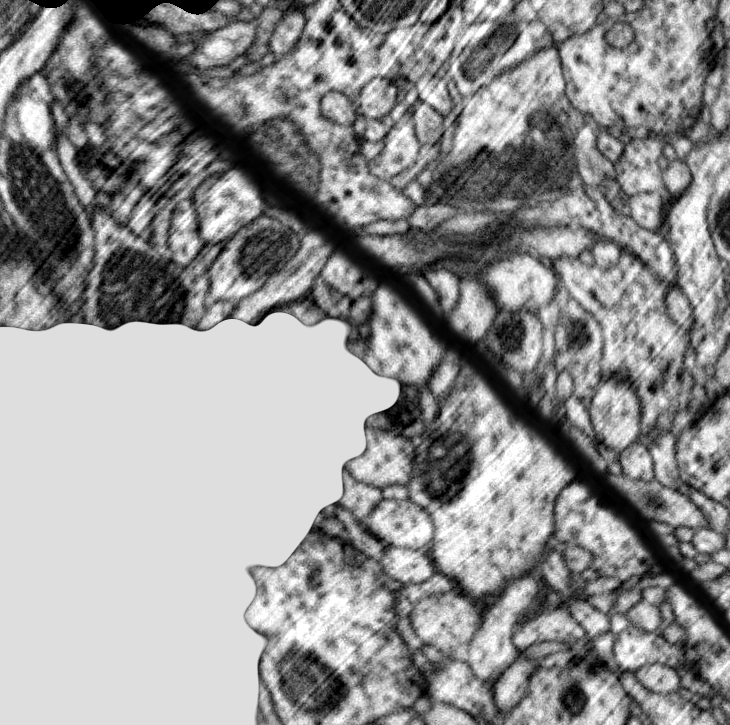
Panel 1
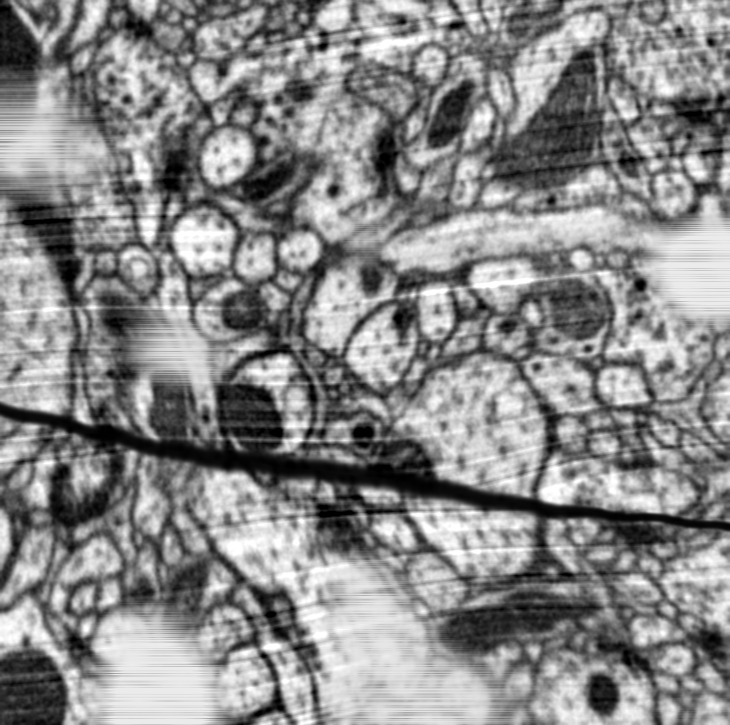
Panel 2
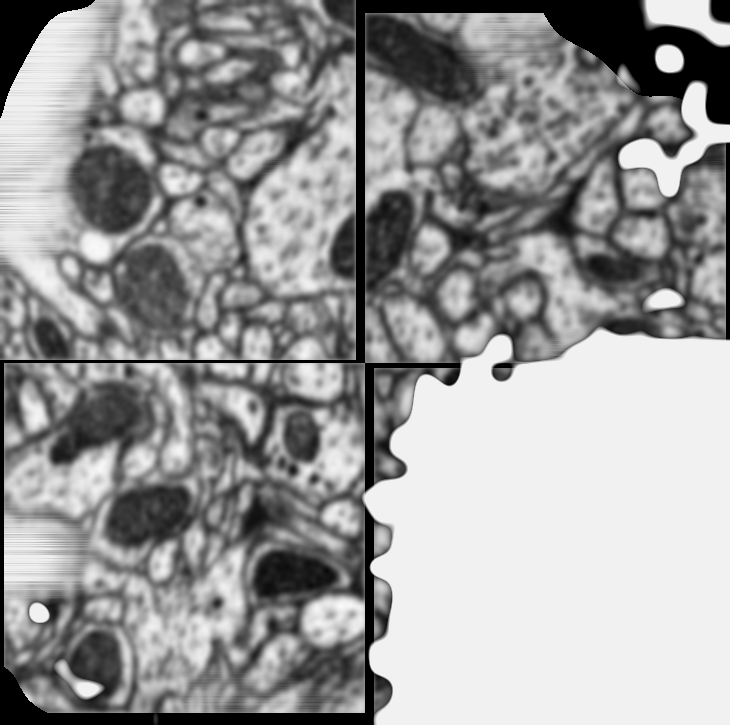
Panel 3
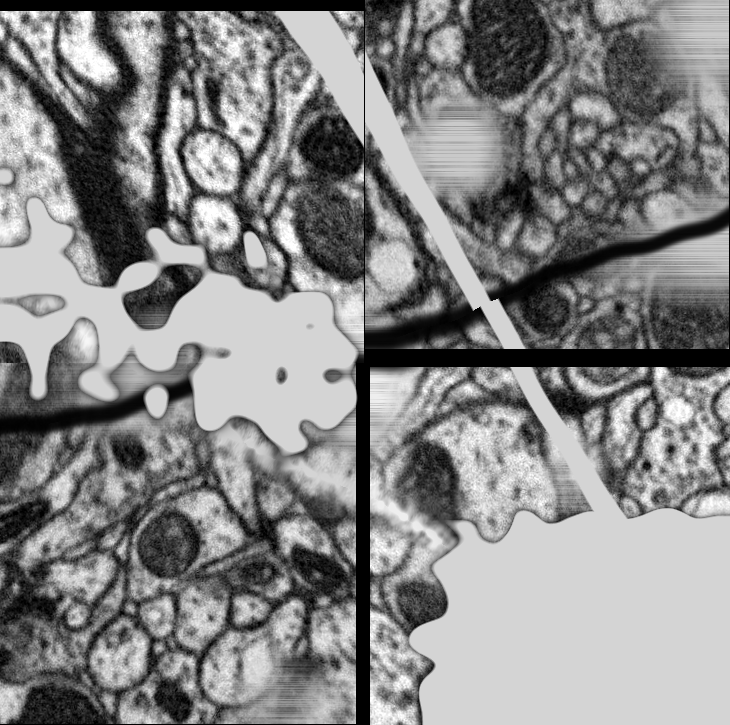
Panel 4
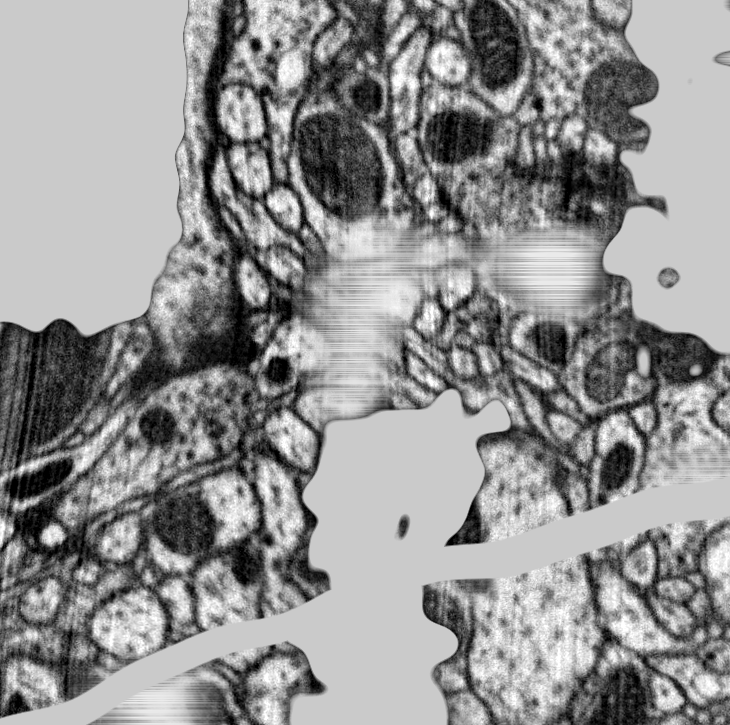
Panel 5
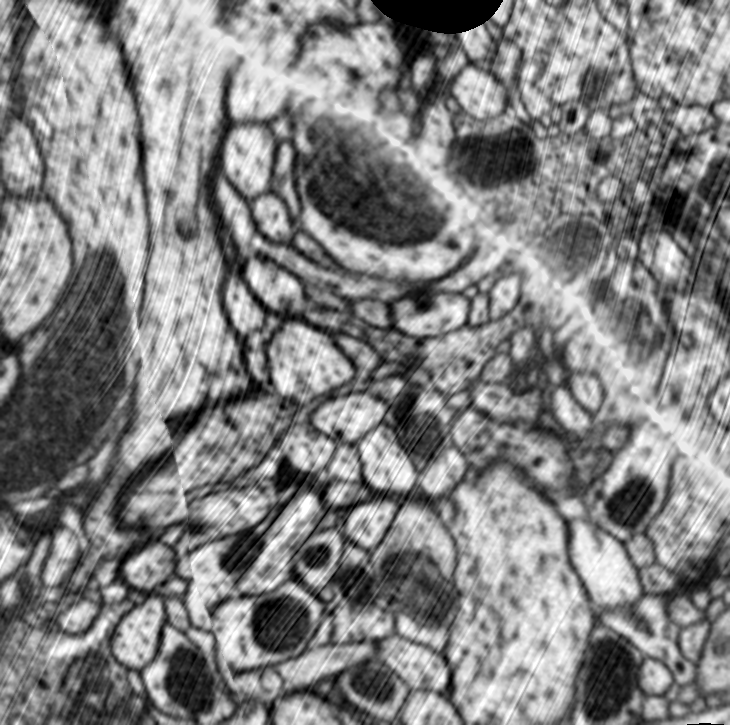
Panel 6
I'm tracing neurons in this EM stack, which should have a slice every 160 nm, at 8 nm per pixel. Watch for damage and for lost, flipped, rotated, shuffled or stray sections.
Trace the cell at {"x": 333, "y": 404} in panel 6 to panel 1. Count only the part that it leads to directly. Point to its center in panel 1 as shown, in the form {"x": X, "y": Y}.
{"x": 379, "y": 459}

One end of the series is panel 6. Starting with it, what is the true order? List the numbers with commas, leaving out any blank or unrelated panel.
6, 5, 4, 3, 2, 1

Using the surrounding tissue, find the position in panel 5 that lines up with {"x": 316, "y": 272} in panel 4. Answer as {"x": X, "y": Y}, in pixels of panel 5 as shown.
{"x": 322, "y": 212}

